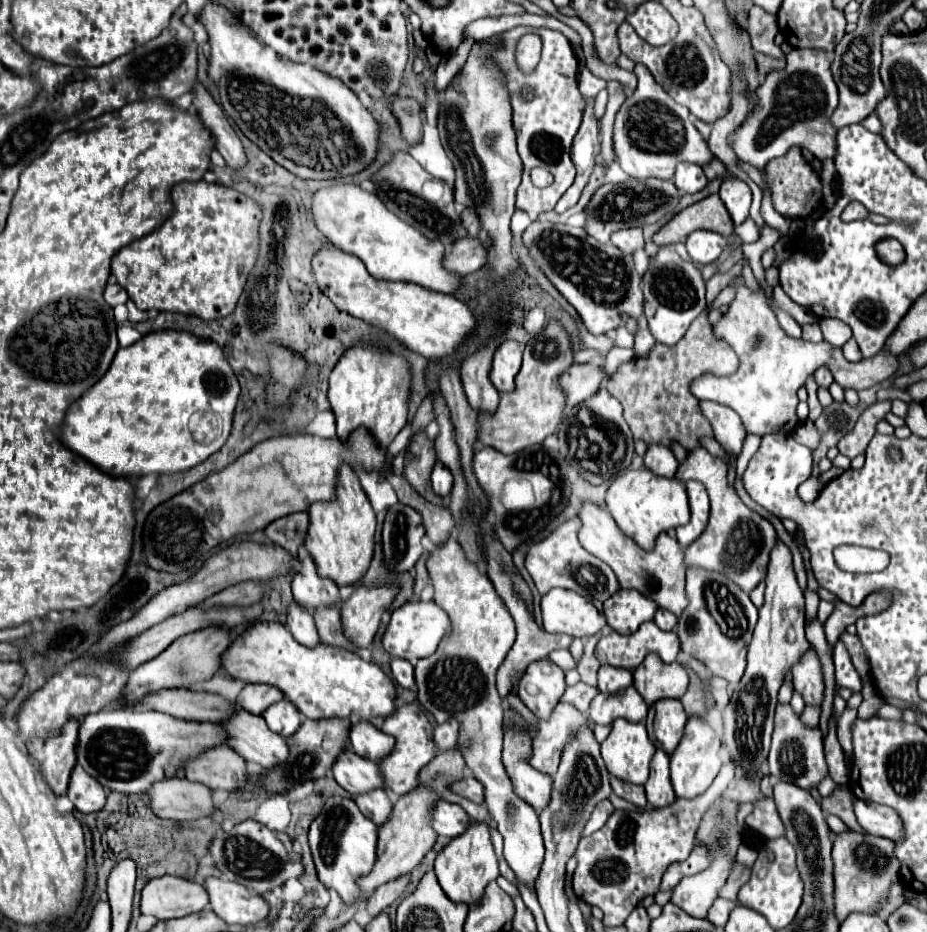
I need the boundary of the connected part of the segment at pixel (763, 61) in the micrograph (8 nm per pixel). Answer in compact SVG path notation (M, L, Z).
M755 53L755 59L757 59L757 69L759 69L761 79L763 79L767 73L771 73L773 69L783 69L783 67L785 67L785 61L777 61L777 59L767 57L767 55L763 55L763 53Z

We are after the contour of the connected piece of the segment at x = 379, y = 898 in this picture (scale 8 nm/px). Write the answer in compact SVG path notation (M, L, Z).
M403 875L403 877L397 877L395 881L389 881L385 885L381 885L371 897L369 897L369 903L367 903L367 911L371 915L379 915L387 905L391 905L395 899L401 897L401 893L407 889L409 885L409 875Z

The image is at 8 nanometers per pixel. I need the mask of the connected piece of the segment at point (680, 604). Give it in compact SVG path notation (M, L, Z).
M585 503L585 507L579 513L579 519L583 521L583 527L579 531L581 545L601 561L605 561L617 575L619 585L623 589L637 589L645 597L653 599L659 607L669 609L677 617L685 611L685 605L689 605L685 597L685 563L683 563L683 549L679 543L669 537L667 533L661 533L657 537L655 549L645 551L641 549L631 537L627 537L609 511L605 507L595 507L593 503Z

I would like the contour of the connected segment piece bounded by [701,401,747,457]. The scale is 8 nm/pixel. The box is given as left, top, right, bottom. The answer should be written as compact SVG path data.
M701 401L701 411L705 413L705 417L711 421L711 427L715 431L717 443L733 457L741 455L747 431L739 419L739 415L719 403L713 401Z

